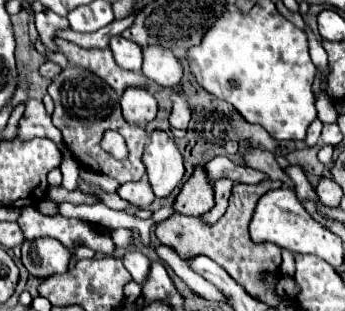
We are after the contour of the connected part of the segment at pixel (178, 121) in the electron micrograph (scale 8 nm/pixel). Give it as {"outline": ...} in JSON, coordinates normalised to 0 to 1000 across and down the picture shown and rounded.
{"outline":[[[496,299],[496,325],[501,325],[501,357],[496,357],[496,402],[513,415],[542,415],[542,395],[554,383],[554,344],[542,331],[542,318],[525,299]]]}

